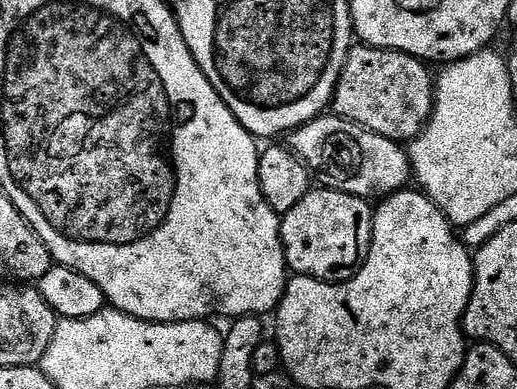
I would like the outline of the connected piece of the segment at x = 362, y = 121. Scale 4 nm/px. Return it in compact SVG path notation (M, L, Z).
M365 43L355 44L334 90L333 112L347 122L362 126L363 130L379 133L399 143L409 142L422 131L434 112L436 85L432 80L432 73L430 77L426 69L429 69L427 62L410 53L401 53L396 49L378 49Z

